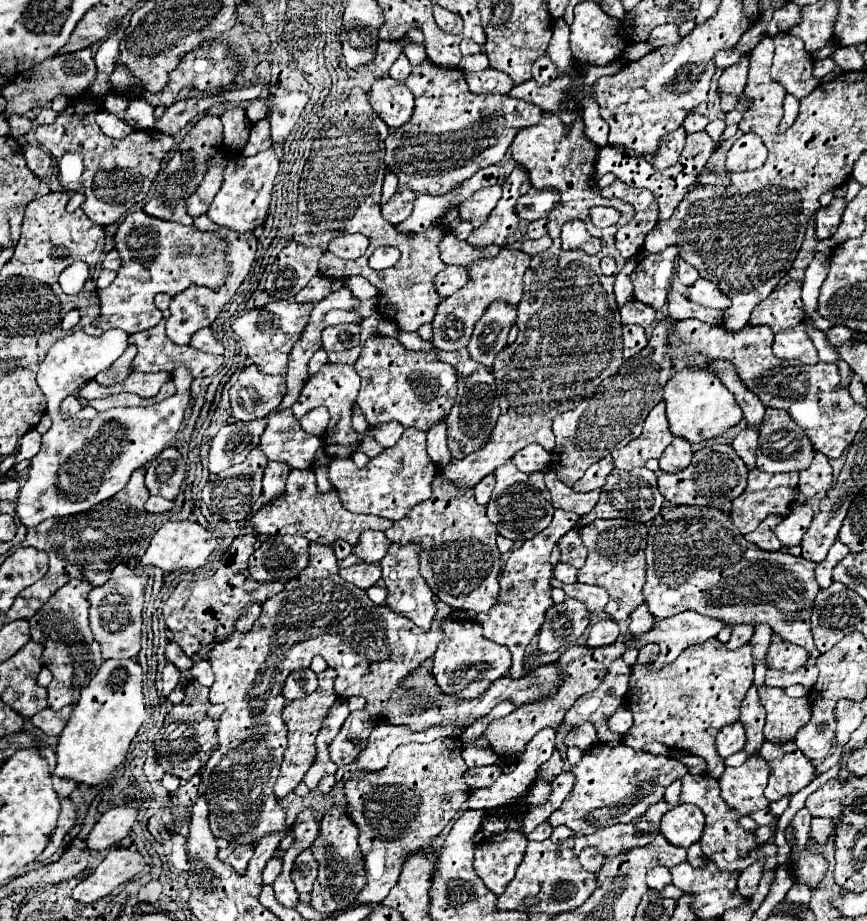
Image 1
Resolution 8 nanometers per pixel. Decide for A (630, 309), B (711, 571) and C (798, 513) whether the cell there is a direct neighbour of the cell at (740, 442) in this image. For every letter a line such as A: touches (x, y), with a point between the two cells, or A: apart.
A: apart
B: apart
C: apart

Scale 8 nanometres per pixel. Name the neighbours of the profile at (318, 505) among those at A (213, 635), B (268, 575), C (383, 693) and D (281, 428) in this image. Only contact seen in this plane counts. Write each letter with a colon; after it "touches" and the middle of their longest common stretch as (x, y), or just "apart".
A: touches (249, 528)
B: touches (290, 534)
C: touches (322, 540)
D: touches (301, 468)

